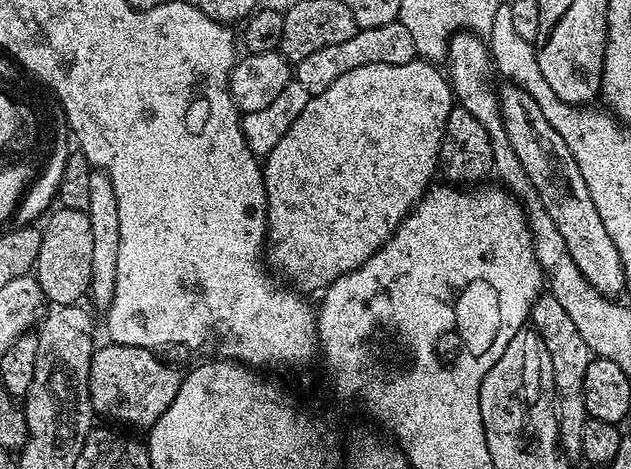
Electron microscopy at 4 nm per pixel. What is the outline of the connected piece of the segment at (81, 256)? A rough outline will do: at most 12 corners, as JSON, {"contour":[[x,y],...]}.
{"contour":[[85,210],[42,223],[33,277],[51,306],[88,297],[93,235]]}

